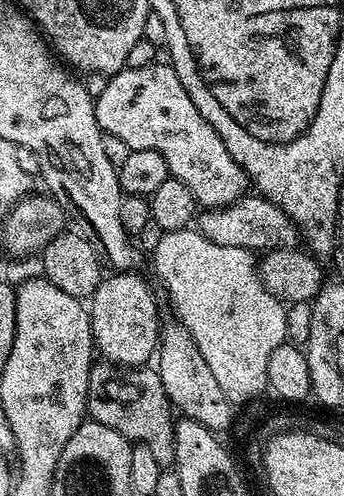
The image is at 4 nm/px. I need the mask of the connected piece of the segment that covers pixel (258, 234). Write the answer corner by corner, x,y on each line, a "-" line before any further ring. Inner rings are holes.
244,195
232,205
222,205
220,209
203,209
197,217
197,232
205,235
205,239
209,239
213,243
221,243
221,247
241,247
252,251
294,249
301,241
299,228
289,219
289,215
285,215
269,199
258,195

